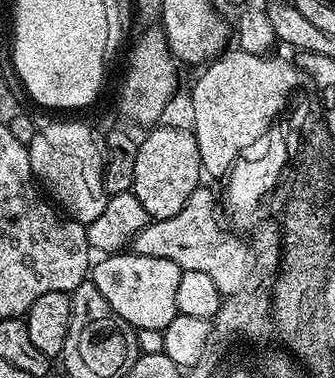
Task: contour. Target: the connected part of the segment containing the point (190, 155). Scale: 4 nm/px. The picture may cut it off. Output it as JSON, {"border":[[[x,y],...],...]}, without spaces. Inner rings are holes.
{"border":[[[160,124],[148,133],[151,134],[144,141],[138,142],[133,192],[137,199],[141,199],[141,207],[145,207],[148,218],[159,221],[177,215],[185,207],[190,193],[201,185],[199,177],[203,173],[203,164],[197,151],[194,132]]]}

